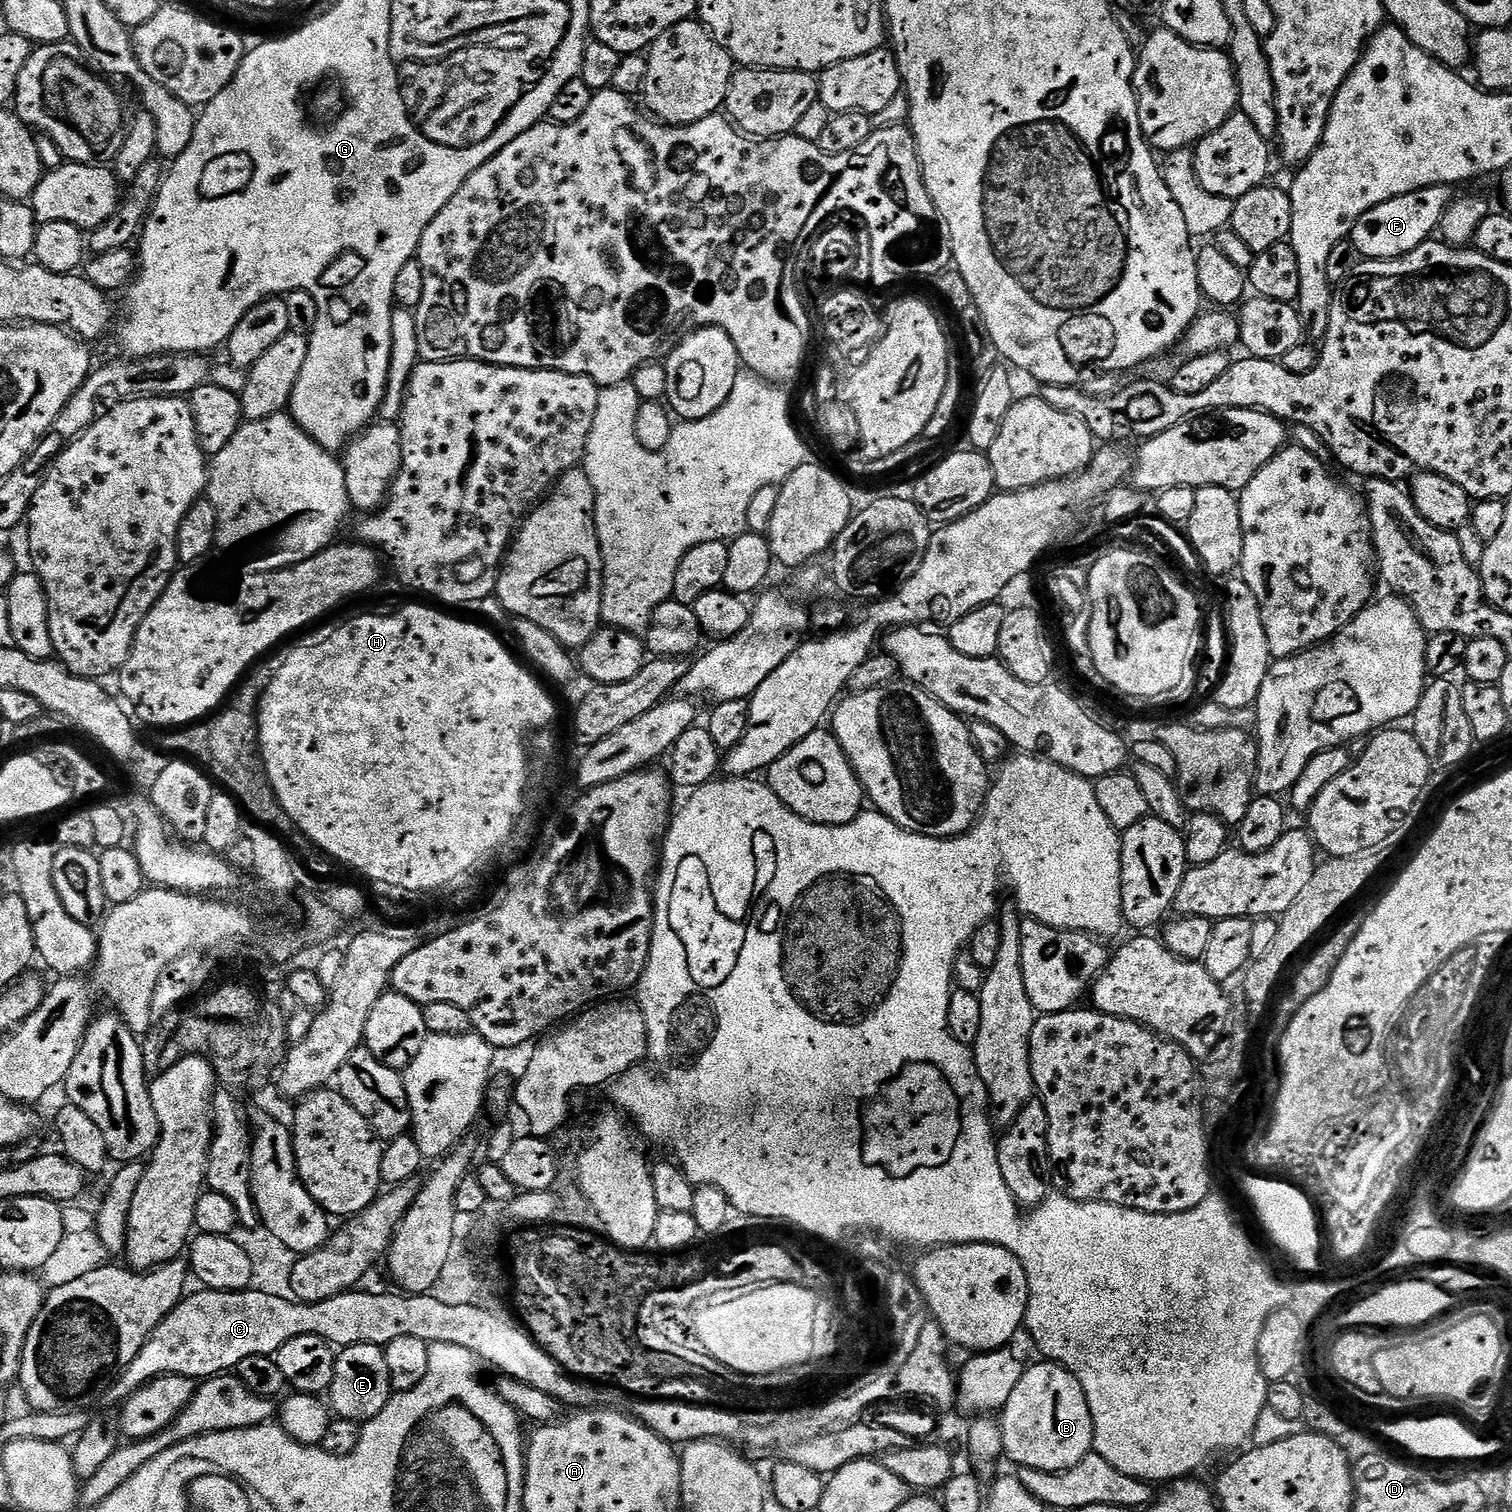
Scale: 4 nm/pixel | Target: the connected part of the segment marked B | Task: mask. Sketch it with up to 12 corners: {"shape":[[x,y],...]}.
{"shape":[[1025,1367],[999,1413],[1020,1468],[1078,1466],[1094,1422],[1074,1374]]}

